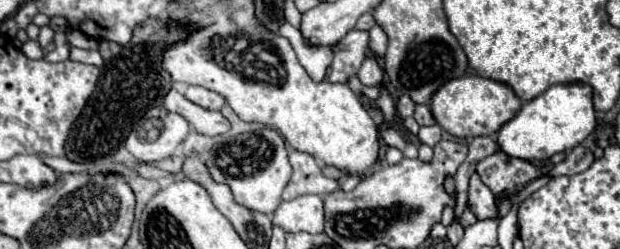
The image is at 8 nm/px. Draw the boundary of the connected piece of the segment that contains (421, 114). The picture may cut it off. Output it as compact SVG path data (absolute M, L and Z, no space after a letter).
M417 106L417 108L415 108L413 118L417 120L417 124L419 124L419 126L431 126L431 124L435 124L435 120L433 120L433 116L431 116L429 106Z

